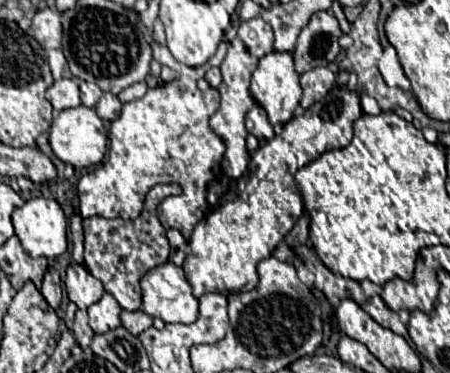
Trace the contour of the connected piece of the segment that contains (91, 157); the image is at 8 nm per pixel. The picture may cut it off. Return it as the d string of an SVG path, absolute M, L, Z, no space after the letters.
M81 104L77 108L61 110L61 114L55 116L49 128L49 144L59 160L63 160L65 164L73 164L77 170L83 170L95 166L105 156L107 130L103 126L103 120L97 116L95 108L87 108Z

